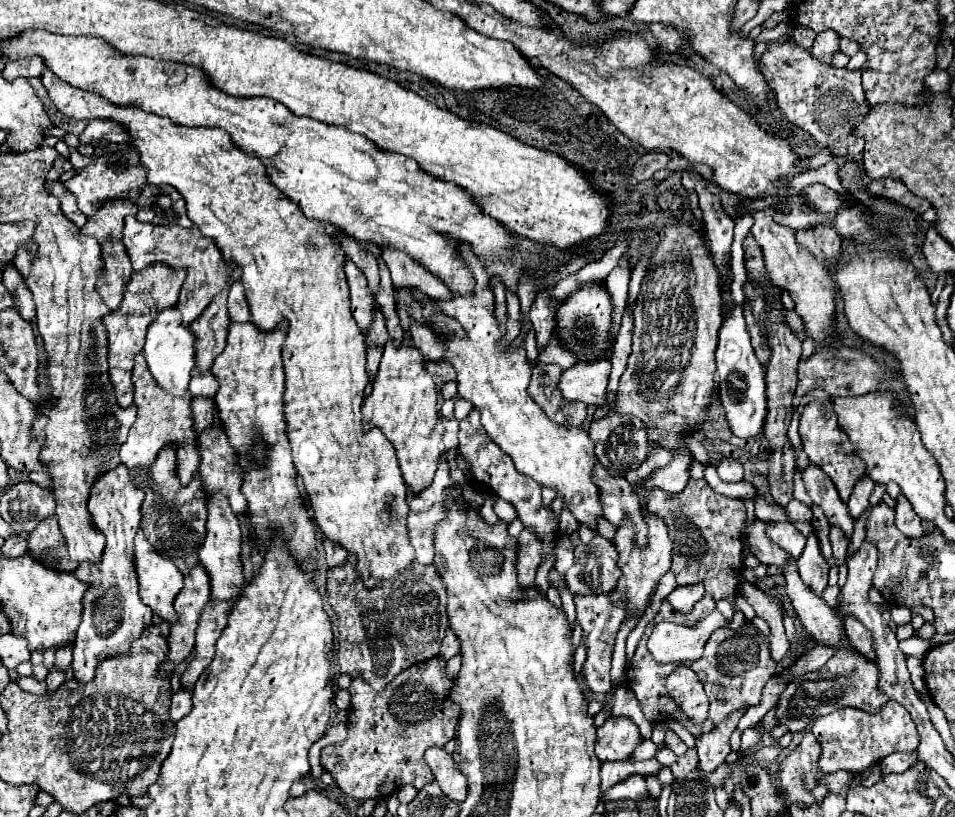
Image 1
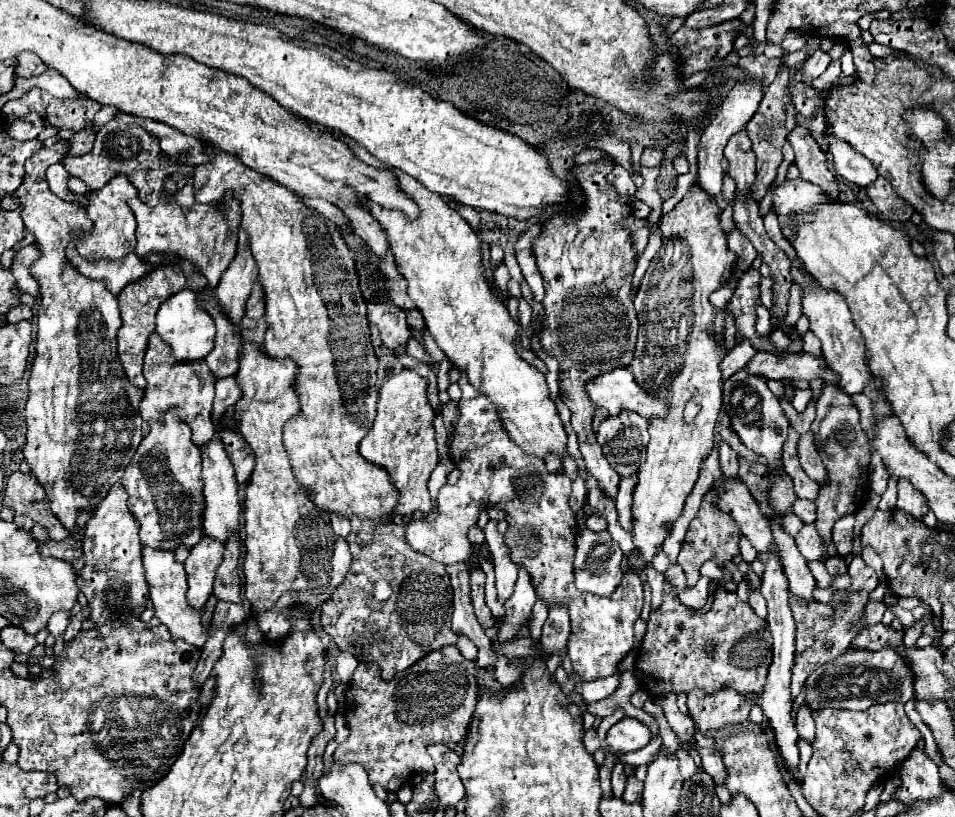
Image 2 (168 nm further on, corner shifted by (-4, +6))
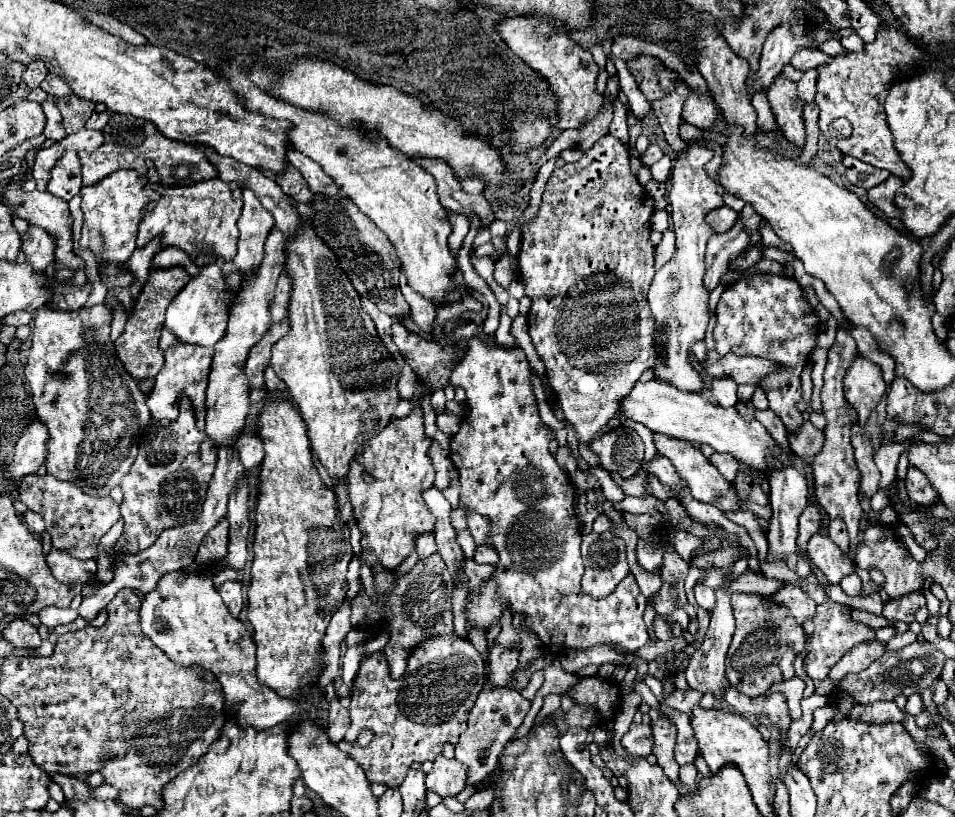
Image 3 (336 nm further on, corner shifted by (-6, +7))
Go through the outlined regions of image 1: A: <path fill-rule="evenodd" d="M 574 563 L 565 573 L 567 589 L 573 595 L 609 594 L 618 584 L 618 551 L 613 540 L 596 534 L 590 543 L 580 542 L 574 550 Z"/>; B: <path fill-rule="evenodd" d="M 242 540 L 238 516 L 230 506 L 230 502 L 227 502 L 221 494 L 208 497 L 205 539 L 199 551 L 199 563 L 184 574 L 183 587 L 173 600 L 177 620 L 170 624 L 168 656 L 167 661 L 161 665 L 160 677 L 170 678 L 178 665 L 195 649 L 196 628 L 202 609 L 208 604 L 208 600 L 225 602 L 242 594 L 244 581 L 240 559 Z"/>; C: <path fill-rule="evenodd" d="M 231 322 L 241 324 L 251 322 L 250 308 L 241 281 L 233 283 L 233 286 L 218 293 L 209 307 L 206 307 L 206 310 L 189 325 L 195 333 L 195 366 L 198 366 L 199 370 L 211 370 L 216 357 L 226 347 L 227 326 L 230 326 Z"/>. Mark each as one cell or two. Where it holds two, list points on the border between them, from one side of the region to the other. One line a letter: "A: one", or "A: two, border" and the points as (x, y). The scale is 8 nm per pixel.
A: one
B: two, border (199, 561), (210, 581), (211, 599)
C: two, border (229, 288), (226, 305), (231, 321)

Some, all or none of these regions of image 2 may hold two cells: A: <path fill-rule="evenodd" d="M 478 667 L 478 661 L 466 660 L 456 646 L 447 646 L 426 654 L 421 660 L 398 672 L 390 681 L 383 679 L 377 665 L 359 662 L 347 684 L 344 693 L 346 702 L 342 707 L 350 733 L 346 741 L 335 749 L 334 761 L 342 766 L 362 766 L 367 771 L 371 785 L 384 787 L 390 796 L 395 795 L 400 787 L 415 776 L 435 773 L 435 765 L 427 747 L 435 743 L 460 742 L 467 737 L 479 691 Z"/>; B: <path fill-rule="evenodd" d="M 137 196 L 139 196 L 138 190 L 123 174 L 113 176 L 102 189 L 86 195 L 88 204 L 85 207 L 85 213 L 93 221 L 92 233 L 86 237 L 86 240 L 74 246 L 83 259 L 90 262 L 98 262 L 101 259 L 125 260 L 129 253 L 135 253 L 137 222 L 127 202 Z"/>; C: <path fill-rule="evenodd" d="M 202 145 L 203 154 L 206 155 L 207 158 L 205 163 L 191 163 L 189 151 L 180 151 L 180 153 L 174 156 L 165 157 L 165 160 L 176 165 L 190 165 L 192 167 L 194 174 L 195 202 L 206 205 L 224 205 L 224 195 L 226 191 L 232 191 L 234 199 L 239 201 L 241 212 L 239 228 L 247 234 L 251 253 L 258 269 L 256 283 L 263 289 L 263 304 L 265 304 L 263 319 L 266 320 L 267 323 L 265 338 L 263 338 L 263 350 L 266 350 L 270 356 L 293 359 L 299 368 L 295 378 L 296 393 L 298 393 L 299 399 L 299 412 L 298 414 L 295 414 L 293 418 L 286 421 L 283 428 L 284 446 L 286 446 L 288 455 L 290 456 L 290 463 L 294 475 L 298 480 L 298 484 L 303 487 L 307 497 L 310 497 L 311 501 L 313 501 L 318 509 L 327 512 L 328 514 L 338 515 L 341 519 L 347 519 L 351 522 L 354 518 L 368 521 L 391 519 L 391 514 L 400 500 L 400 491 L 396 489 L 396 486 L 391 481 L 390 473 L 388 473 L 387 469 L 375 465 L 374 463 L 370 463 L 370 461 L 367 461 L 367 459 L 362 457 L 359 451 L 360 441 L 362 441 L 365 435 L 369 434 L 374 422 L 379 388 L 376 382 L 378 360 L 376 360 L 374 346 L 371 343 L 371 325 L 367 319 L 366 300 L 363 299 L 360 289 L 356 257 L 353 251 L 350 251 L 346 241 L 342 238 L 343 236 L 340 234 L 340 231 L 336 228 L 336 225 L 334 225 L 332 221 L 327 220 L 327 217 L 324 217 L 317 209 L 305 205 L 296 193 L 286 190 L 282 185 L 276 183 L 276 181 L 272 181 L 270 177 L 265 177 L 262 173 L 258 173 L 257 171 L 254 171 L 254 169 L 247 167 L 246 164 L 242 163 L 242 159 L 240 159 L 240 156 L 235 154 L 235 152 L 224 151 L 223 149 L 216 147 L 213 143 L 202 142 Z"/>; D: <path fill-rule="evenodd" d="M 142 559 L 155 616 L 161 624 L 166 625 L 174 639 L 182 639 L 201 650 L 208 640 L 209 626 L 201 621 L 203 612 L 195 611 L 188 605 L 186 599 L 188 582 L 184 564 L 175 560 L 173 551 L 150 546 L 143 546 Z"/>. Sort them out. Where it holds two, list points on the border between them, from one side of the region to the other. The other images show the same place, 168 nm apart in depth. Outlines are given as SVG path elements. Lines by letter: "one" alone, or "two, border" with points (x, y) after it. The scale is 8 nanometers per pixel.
A: one
B: one
C: one
D: one

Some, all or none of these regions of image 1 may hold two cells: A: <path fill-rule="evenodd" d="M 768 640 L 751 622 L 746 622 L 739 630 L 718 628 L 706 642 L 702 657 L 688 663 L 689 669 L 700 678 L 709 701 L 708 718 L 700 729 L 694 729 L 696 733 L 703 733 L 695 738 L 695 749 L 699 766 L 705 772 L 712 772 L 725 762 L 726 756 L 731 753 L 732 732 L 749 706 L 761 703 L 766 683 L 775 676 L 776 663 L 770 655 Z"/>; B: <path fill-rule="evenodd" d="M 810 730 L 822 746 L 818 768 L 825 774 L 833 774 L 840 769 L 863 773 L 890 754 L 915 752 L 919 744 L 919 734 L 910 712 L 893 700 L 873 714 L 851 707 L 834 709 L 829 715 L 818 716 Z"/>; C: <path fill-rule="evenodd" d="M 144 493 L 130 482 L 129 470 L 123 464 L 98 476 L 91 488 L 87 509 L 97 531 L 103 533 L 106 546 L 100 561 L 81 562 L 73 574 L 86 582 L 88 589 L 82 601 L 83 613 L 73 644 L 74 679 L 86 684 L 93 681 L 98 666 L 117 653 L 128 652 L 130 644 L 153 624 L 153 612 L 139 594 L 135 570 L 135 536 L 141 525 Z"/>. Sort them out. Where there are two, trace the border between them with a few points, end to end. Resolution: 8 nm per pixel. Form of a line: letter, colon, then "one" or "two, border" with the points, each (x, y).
A: two, border (748, 706), (745, 704), (735, 708), (709, 731), (703, 733)
B: one
C: one

